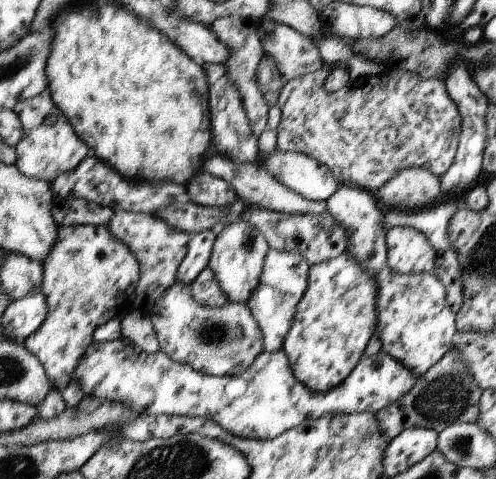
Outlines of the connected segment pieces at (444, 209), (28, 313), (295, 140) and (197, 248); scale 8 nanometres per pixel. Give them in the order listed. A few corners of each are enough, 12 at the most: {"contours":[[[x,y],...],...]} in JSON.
{"contours":[[[465,195],[412,211],[385,208],[386,232],[417,229],[440,256],[455,248],[448,228]],[[40,292],[11,302],[2,319],[9,339],[42,326],[49,303]],[[386,69],[285,84],[277,149],[376,195],[442,177],[461,117],[444,78]],[[210,229],[190,235],[176,283],[192,284],[209,267],[216,238]]]}

